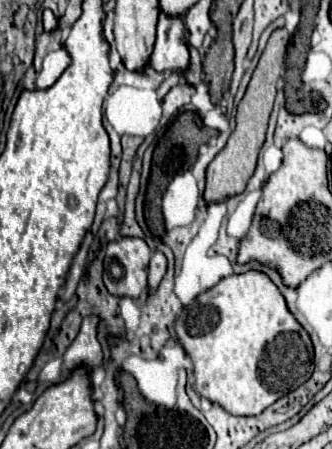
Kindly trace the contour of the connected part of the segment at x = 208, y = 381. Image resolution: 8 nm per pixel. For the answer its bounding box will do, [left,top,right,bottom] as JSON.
[175,270,315,416]

